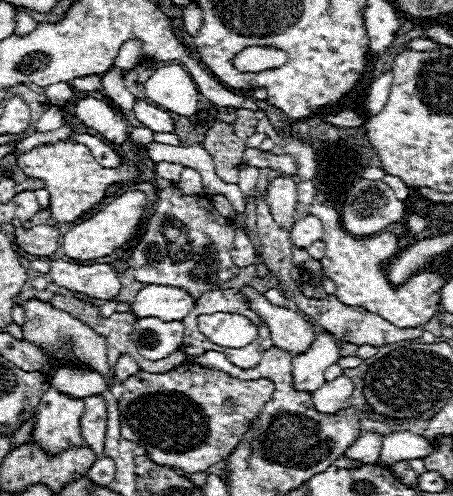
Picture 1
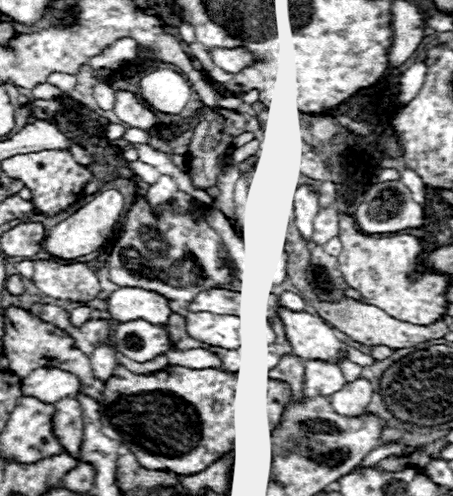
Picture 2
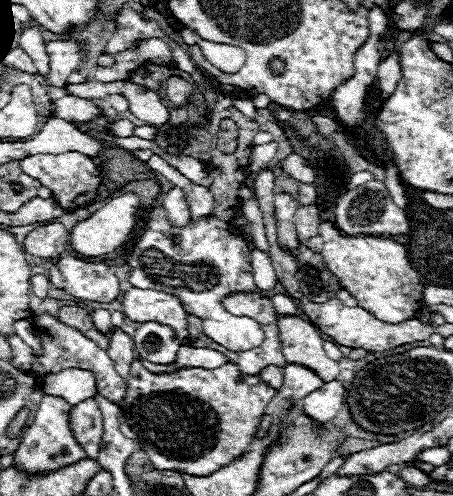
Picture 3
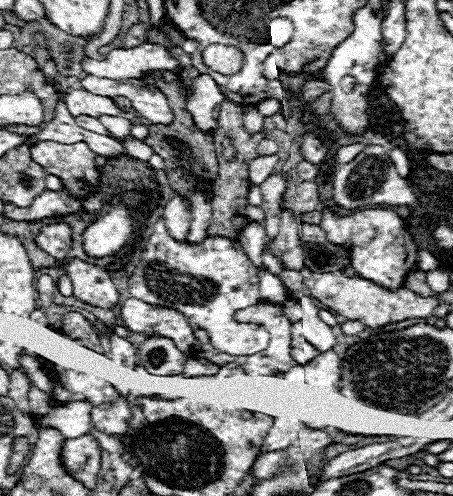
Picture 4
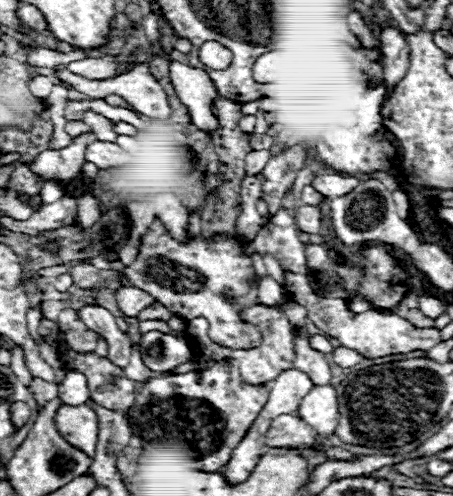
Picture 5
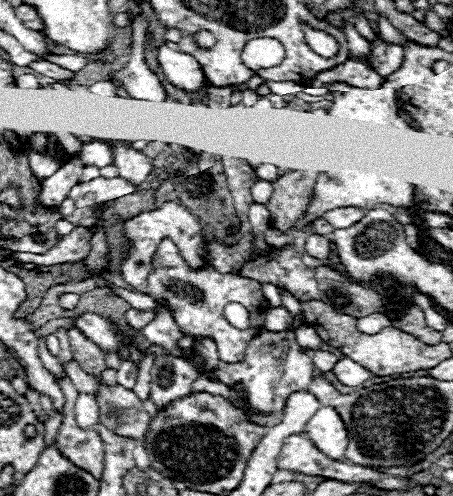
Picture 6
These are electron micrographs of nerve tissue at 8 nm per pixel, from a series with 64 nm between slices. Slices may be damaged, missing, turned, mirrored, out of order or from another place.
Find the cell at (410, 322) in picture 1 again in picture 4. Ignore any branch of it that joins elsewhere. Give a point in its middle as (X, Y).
(382, 250)

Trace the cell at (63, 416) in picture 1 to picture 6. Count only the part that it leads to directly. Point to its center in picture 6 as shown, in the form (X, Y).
(56, 488)

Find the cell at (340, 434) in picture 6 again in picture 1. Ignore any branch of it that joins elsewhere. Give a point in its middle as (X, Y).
(332, 397)

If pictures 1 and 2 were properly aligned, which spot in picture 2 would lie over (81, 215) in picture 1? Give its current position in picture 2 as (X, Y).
(62, 215)

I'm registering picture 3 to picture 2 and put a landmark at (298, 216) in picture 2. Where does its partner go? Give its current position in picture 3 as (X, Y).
(278, 216)

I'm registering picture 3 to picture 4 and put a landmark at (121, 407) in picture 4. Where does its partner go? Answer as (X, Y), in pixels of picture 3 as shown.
(121, 380)

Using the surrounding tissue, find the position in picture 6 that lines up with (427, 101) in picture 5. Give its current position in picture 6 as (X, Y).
(440, 91)

